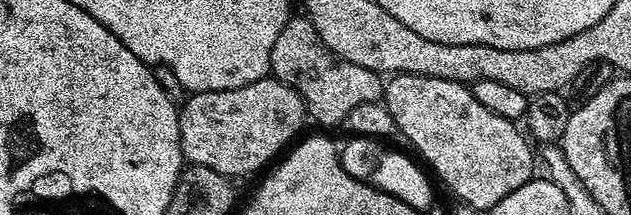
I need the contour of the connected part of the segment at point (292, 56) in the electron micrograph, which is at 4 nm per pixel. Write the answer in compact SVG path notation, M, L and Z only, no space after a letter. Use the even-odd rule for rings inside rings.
M292 18L284 26L284 30L280 30L276 46L272 46L270 72L273 79L281 84L287 84L298 93L302 105L306 108L307 117L326 128L334 128L341 120L343 123L356 106L379 103L384 96L383 77L377 72L364 66L356 66L329 52L322 45L322 39L316 34L309 19L301 19Z

